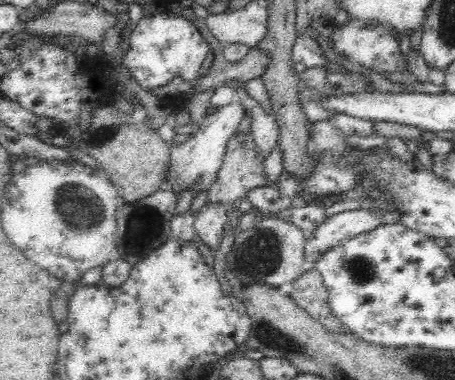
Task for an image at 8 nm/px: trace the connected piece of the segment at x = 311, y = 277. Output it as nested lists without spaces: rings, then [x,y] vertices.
[[[313,267],[301,273],[292,283],[289,294],[297,305],[319,323],[337,334],[350,334],[348,327],[341,323],[328,306],[328,291],[322,275]]]

